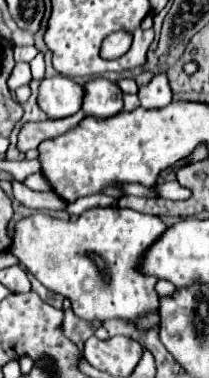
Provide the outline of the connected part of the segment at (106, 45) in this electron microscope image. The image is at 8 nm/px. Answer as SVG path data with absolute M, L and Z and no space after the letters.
M124 31L112 33L112 35L108 35L104 39L100 55L104 59L116 59L116 57L120 57L120 55L124 55L128 51L130 43L132 43L132 35L130 33L124 33Z

